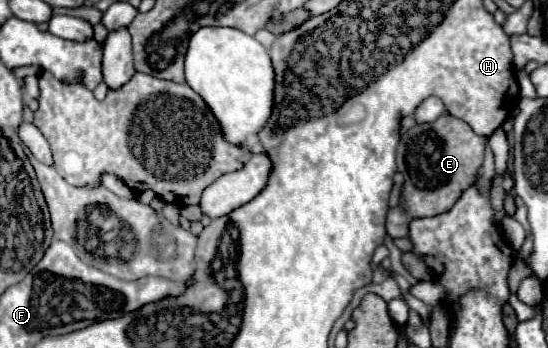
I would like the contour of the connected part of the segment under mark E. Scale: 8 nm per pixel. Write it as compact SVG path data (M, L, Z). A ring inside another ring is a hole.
M441 115L433 123L421 123L409 129L397 147L397 169L405 175L405 187L409 193L403 193L401 197L405 205L389 209L387 233L391 237L407 237L409 221L413 217L447 211L447 207L459 199L461 191L475 181L483 165L483 153L483 137L479 137L465 121L451 115Z

